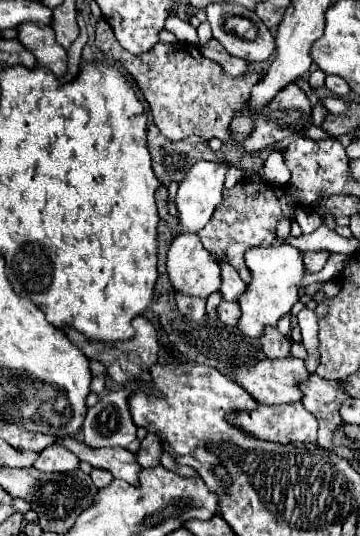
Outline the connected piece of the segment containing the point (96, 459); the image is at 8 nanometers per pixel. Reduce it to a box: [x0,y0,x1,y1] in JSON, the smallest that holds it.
[57,438,139,484]

